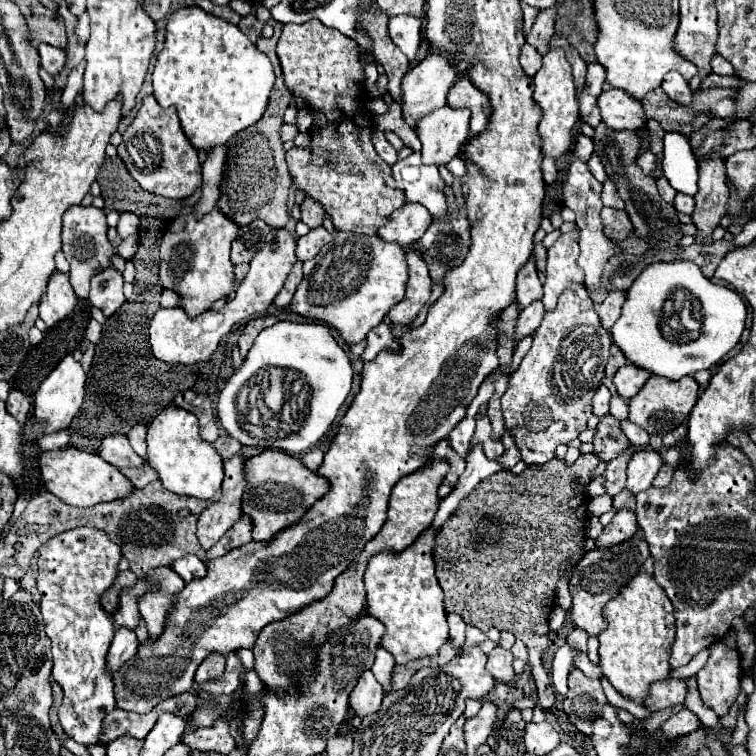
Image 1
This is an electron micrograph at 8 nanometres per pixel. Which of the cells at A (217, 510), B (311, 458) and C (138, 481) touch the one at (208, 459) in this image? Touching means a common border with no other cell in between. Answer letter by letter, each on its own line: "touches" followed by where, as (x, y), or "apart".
A: touches (222, 481)
B: apart
C: touches (153, 469)

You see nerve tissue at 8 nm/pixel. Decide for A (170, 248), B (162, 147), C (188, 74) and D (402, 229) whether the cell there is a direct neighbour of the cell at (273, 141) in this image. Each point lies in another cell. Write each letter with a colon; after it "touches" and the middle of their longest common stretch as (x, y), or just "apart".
A: touches (227, 216)
B: apart
C: touches (269, 94)
D: apart

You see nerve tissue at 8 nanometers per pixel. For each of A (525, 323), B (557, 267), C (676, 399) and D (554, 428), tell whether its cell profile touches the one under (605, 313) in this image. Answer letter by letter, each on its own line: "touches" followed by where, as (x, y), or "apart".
A: apart
B: apart
C: apart
D: touches (599, 319)

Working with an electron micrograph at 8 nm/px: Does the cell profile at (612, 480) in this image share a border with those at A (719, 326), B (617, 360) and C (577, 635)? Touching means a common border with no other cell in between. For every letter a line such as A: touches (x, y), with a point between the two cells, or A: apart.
A: apart
B: apart
C: apart

